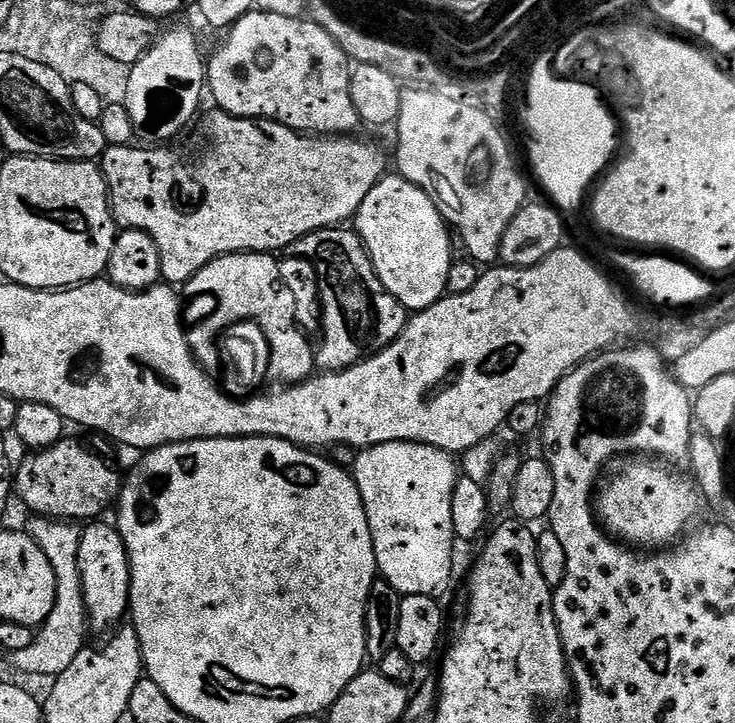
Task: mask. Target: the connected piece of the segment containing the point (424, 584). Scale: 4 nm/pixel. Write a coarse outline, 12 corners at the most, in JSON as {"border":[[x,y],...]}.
{"border":[[357,451],[377,573],[401,596],[452,584],[453,453]]}

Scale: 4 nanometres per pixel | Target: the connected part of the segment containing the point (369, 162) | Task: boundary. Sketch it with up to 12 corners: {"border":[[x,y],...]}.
{"border":[[212,110],[212,148],[114,145],[162,280],[344,226],[390,160]]}

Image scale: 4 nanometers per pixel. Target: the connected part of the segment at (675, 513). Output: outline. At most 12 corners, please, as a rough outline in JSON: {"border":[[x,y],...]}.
{"border":[[652,458],[607,469],[600,527],[640,550],[685,535],[702,497]]}

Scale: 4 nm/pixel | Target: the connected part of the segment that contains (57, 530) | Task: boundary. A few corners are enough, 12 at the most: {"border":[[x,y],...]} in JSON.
{"border":[[33,515],[28,537],[50,562],[56,597],[10,660],[55,678],[90,633],[78,570],[81,529]]}

